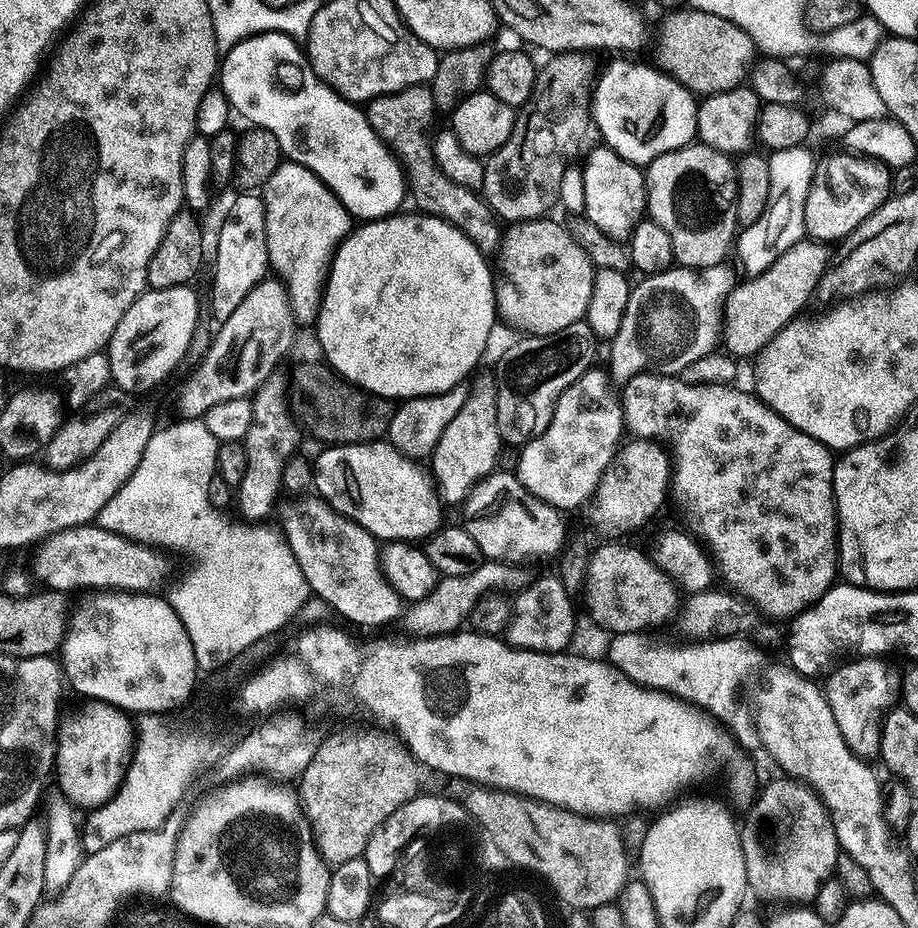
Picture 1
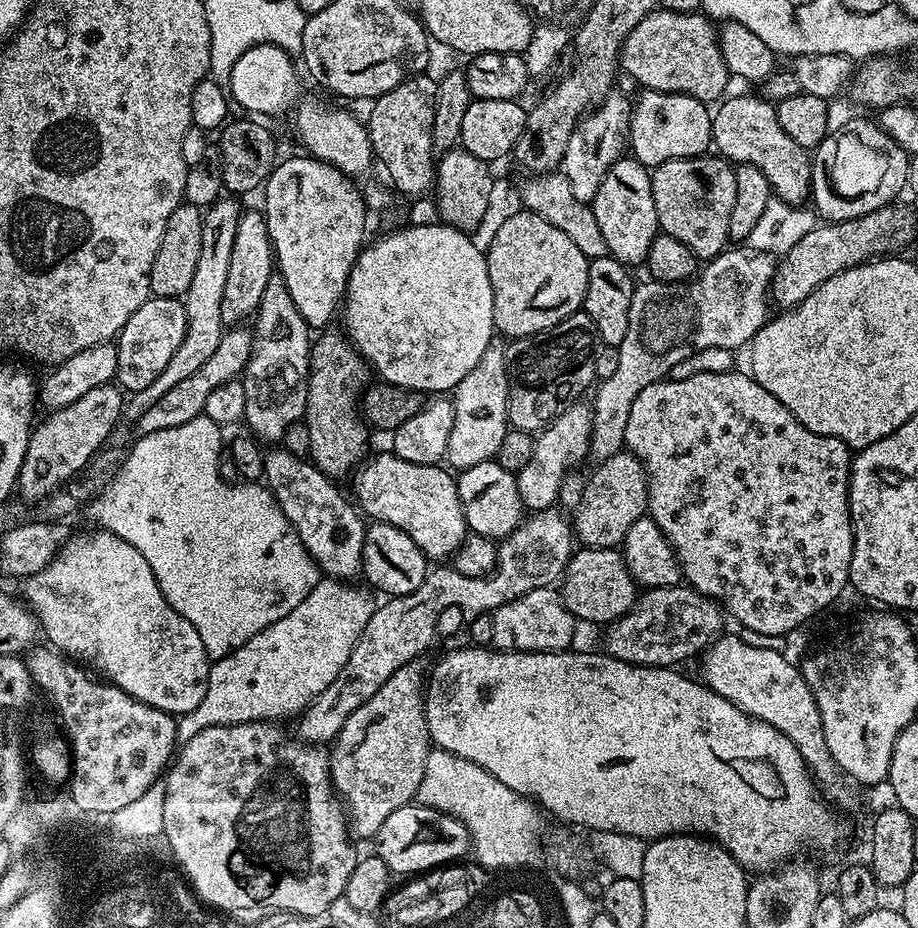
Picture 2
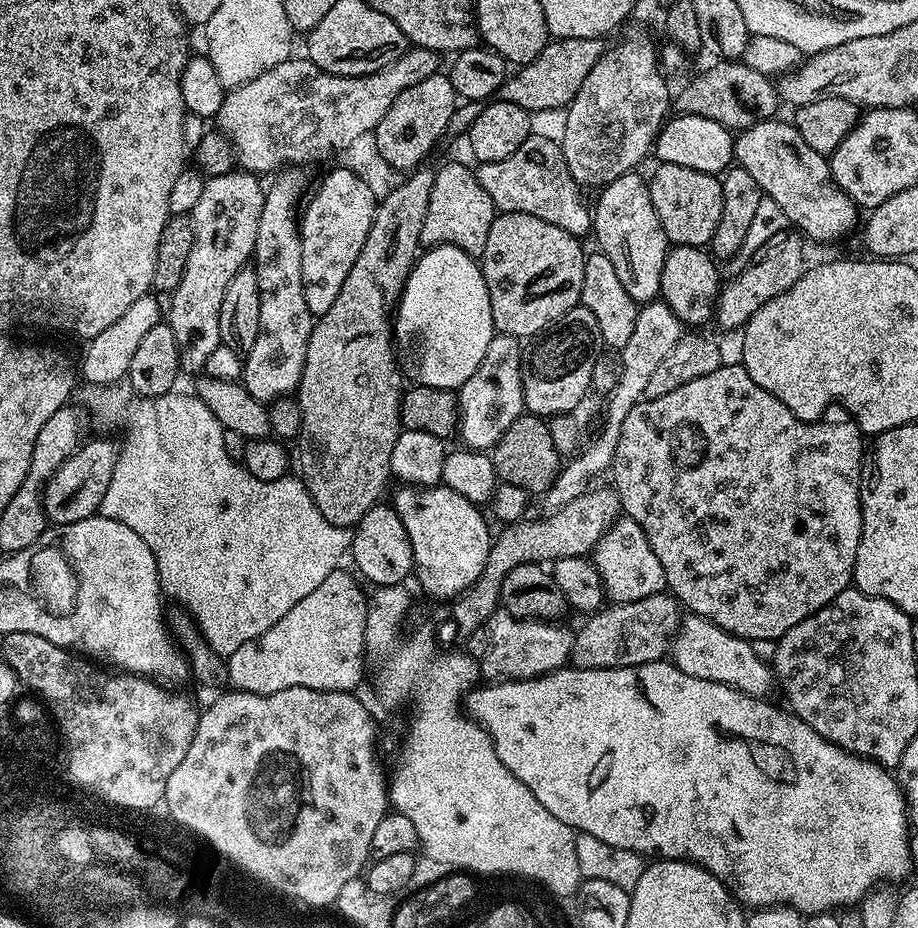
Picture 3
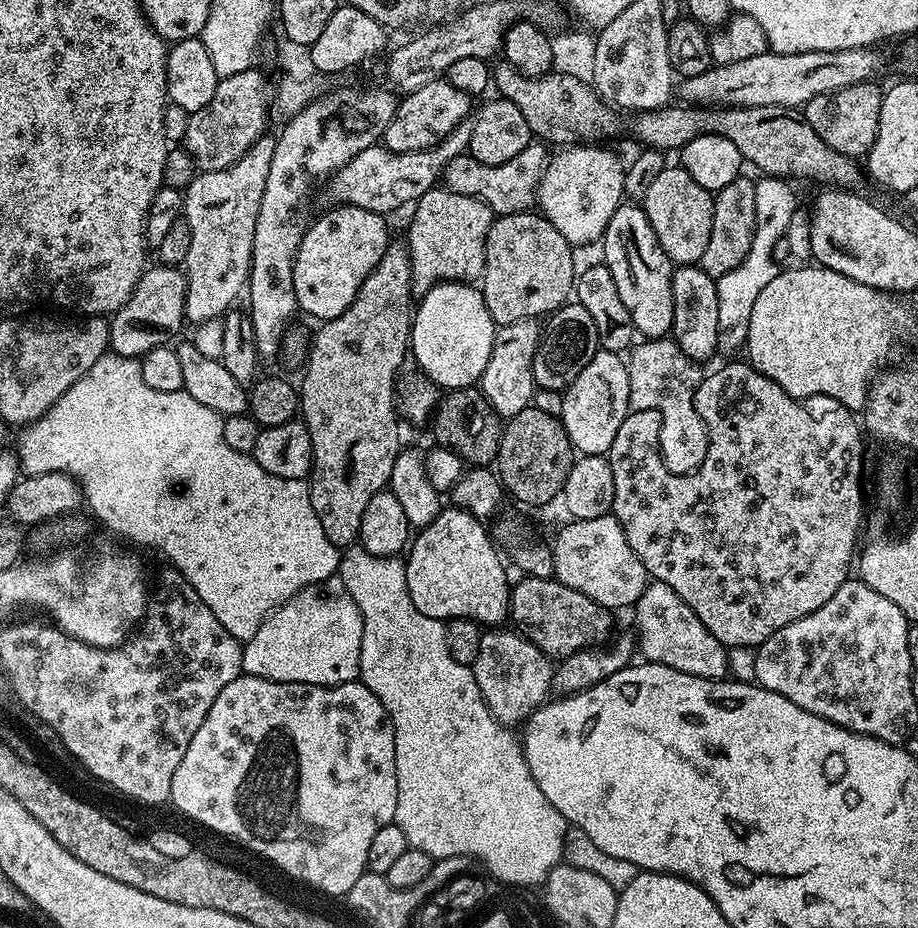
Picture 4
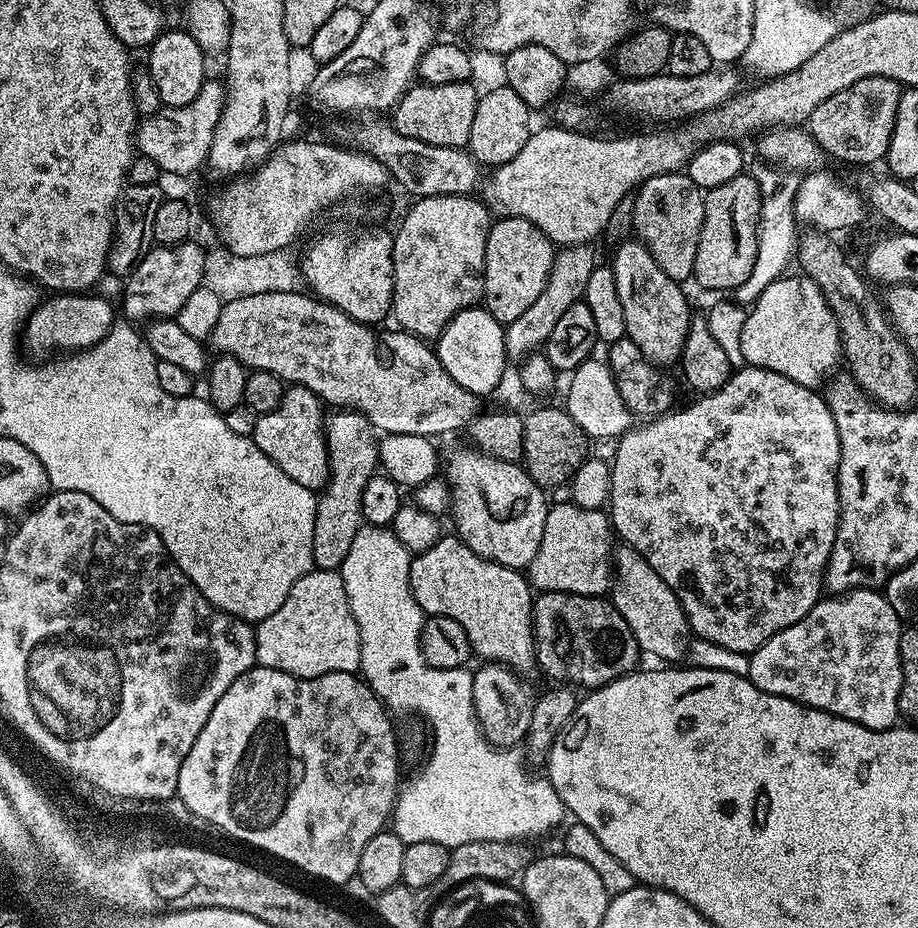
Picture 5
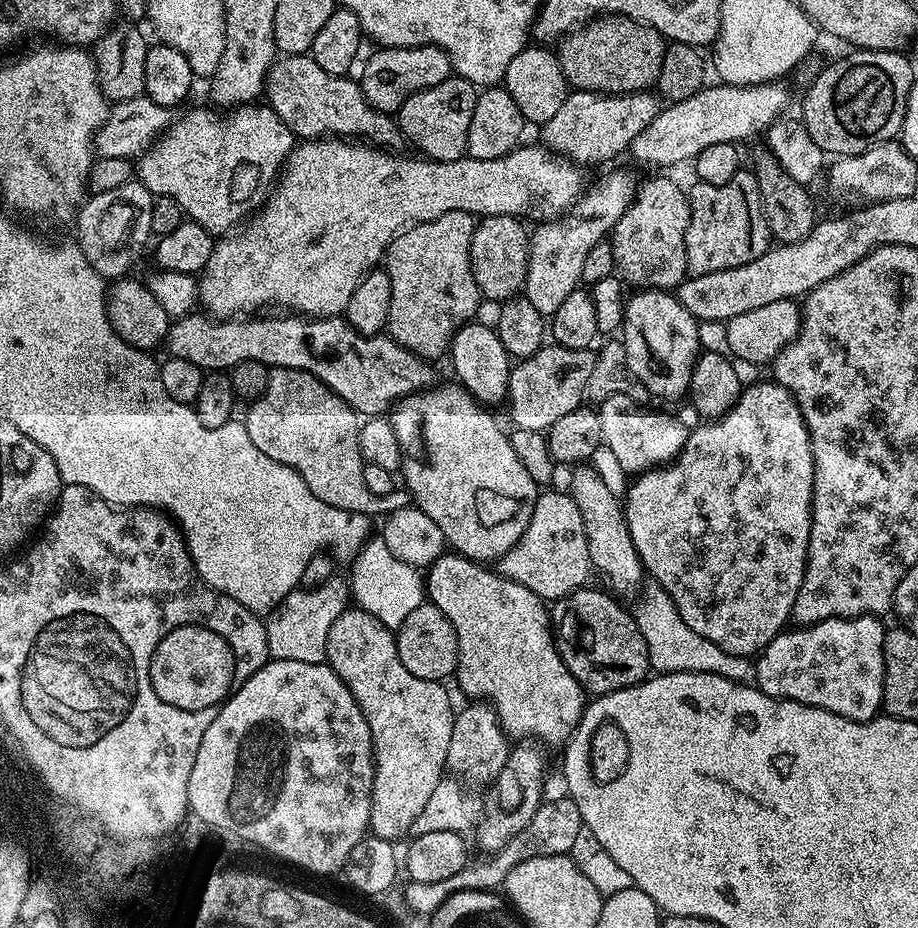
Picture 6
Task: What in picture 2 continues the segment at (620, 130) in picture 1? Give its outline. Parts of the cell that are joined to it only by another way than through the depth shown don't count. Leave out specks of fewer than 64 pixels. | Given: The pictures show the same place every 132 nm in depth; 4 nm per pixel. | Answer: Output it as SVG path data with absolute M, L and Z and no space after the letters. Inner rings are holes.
M644 90L639 94L632 104L626 140L631 155L640 164L655 166L667 160L703 156L713 147L712 112L705 101L669 92Z

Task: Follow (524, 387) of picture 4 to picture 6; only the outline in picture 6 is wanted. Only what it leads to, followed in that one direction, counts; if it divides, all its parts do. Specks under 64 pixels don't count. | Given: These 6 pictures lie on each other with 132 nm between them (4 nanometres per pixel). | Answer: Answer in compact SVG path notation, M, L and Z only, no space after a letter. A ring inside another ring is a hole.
M616 172L606 177L597 188L589 187L576 205L559 220L550 220L531 229L528 273L524 279L522 295L541 316L551 318L558 306L562 306L562 301L574 289L581 287L582 265L586 263L590 250L594 250L594 246L598 246L598 242L611 233L618 218L622 218L624 211L632 205L637 187L637 181L632 181L630 173Z

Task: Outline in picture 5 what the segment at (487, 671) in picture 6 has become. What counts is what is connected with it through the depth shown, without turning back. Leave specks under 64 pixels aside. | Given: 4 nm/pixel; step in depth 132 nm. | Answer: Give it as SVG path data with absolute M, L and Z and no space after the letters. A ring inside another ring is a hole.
M455 534L441 535L434 546L413 555L410 590L428 616L454 618L470 638L473 653L484 662L507 664L528 674L536 664L536 636L532 632L534 589L525 573L495 564L466 546Z

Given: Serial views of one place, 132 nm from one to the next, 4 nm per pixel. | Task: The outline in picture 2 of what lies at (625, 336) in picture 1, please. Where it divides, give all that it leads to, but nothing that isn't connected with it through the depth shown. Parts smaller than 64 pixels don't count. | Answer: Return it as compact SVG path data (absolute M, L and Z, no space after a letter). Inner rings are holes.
M732 246L707 261L697 275L687 282L667 284L665 280L645 279L645 284L637 283L630 298L630 322L626 322L626 338L618 345L618 370L616 374L601 379L595 389L596 401L591 401L592 437L590 456L593 461L610 460L614 453L625 447L626 421L630 419L630 406L634 398L646 390L646 386L665 379L690 354L698 354L700 348L731 348L751 345L754 334L770 318L770 289L776 273L777 257L771 252L745 250Z

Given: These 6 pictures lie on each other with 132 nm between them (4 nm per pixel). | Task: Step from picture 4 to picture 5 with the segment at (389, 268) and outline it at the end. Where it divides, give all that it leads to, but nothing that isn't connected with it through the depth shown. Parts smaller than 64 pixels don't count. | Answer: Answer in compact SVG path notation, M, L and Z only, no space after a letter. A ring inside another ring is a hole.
M336 410L327 417L324 437L328 439L328 483L316 502L312 562L316 568L337 571L346 562L346 553L354 542L354 534L364 524L362 492L366 482L377 475L380 445L377 433L360 412Z

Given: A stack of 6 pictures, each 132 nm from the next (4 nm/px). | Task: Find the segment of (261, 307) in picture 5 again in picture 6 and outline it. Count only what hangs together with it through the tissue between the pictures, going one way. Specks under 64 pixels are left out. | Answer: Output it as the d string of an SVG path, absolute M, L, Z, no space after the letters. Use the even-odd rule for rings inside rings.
M208 314L196 315L181 316L169 323L166 341L168 356L186 358L186 362L194 362L194 366L208 372L231 370L246 361L262 362L269 369L289 368L309 372L364 418L391 413L399 400L423 392L437 383L436 372L432 369L435 367L429 361L406 350L406 346L387 334L364 336L344 316L309 318L299 314L252 314L247 318L213 318ZM555 342L540 348L535 356L511 365L508 374L508 416L522 430L547 433L558 418L581 407L588 395L590 374L596 365L596 352L587 348L564 348Z

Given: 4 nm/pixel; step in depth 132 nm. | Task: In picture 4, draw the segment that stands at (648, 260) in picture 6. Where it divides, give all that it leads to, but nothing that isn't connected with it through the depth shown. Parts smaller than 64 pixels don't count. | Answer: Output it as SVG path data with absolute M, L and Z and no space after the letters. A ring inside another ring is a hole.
M667 166L651 183L642 207L662 250L666 250L673 265L699 264L710 242L710 230L714 226L714 196L707 192L682 167Z

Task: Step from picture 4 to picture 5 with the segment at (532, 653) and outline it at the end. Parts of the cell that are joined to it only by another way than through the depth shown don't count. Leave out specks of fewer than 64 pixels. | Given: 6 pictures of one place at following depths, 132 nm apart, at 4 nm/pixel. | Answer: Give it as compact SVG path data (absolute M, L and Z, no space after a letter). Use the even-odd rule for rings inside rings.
M484 662L480 669L472 672L474 682L474 706L480 729L491 744L497 748L519 745L530 730L530 714L534 703L534 691L524 684L525 677L507 664Z

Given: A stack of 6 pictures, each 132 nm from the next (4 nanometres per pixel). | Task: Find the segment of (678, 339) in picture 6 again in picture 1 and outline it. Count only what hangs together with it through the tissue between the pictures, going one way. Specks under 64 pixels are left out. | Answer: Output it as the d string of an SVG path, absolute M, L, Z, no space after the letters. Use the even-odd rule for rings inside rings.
M599 146L588 157L583 157L584 165L584 210L583 219L589 220L602 234L611 240L627 242L632 239L632 231L645 217L648 191L644 188L644 172L641 165L626 162L613 148Z

